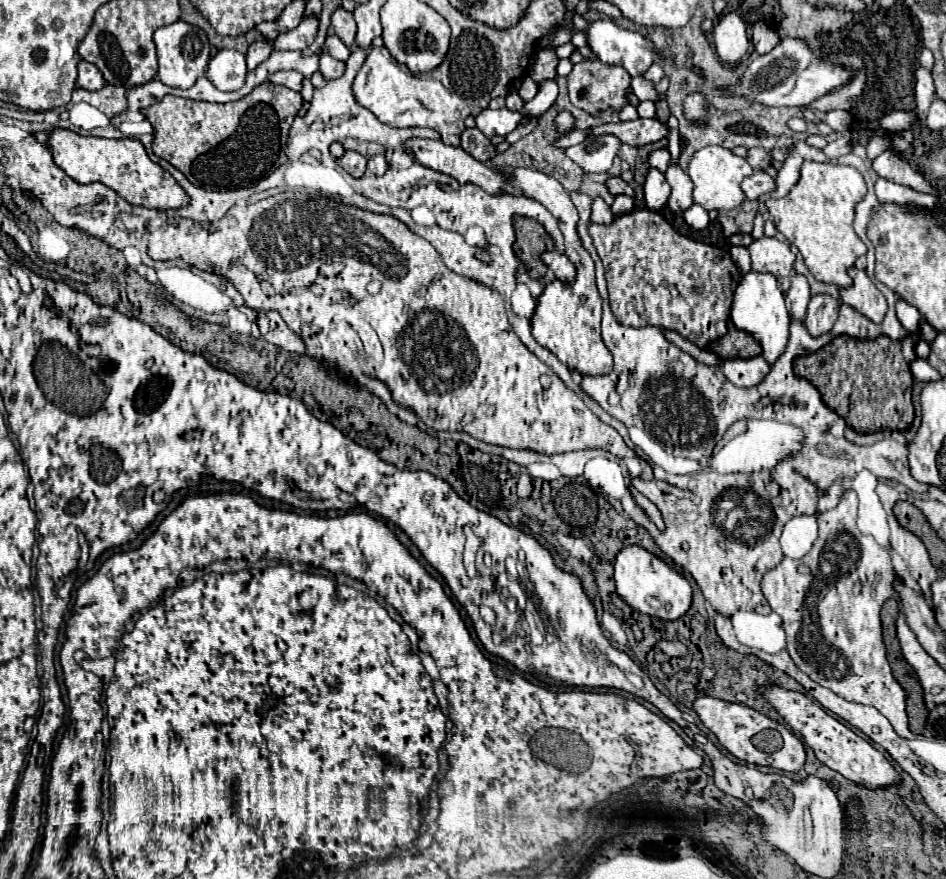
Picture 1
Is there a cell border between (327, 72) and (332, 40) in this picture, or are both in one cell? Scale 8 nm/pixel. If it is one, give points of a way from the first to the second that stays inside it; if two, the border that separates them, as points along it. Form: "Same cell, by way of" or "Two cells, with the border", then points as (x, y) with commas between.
Two cells, with the border (323, 49), (325, 51), (328, 51), (334, 58), (336, 58), (336, 60), (341, 60), (345, 63)

